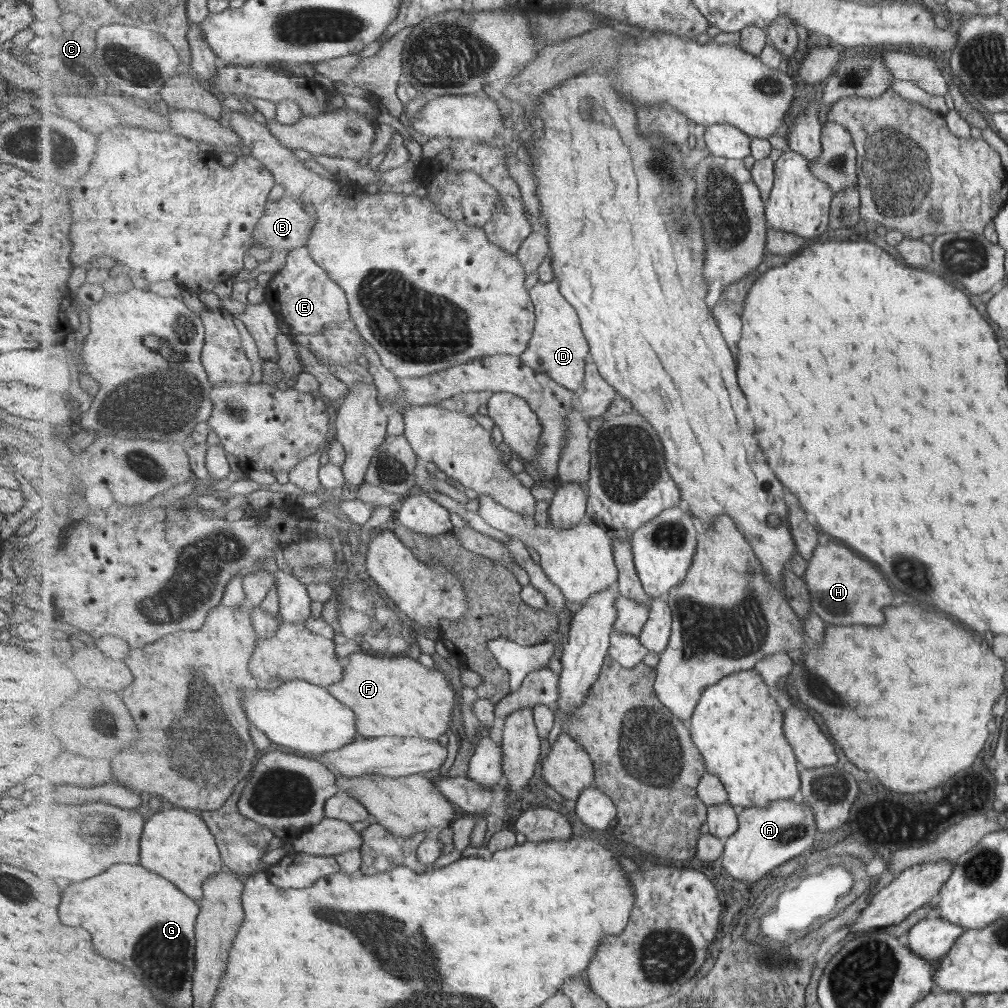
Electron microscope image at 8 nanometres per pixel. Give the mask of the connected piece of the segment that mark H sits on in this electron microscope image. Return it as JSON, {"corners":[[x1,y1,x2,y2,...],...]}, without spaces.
{"corners":[[823,544,815,548,803,578,808,592,813,594,813,608,831,624,883,624,885,604,891,602,891,590,885,584,885,574,878,566,859,558,851,548]]}

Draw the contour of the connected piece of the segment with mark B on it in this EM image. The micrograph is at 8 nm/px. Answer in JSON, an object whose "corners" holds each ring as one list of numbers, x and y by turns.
{"corners":[[284,195,275,202,271,200,267,202,265,214,253,230,253,238,262,246,270,247,274,253,280,250,293,251,293,249,307,246,307,238,311,234,311,228,313,228,316,217,315,213,309,216,305,212,305,204,301,204,299,198]]}

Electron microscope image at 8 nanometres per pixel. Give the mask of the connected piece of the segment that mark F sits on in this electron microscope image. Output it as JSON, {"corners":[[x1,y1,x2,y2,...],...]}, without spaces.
{"corners":[[363,651,351,653,344,661,345,677,327,688,337,700,353,708,357,714,357,730,360,737,377,738,388,736,427,737,437,739,446,734,451,724,451,712,455,708,455,692,443,672,425,668,421,662,412,660,404,653,387,652,383,658,375,658]]}

